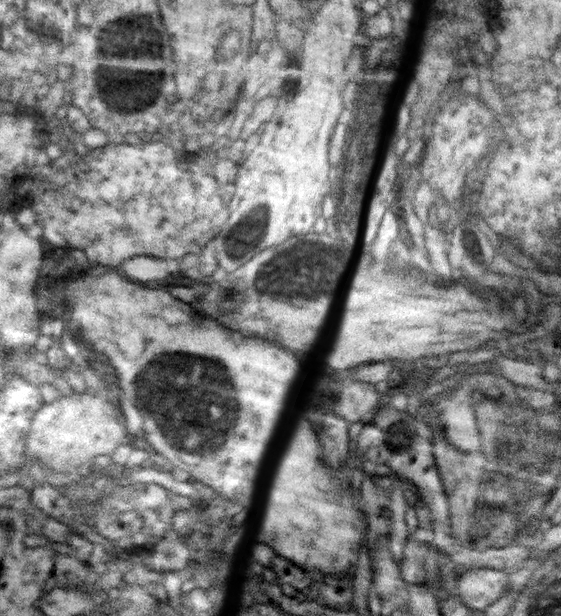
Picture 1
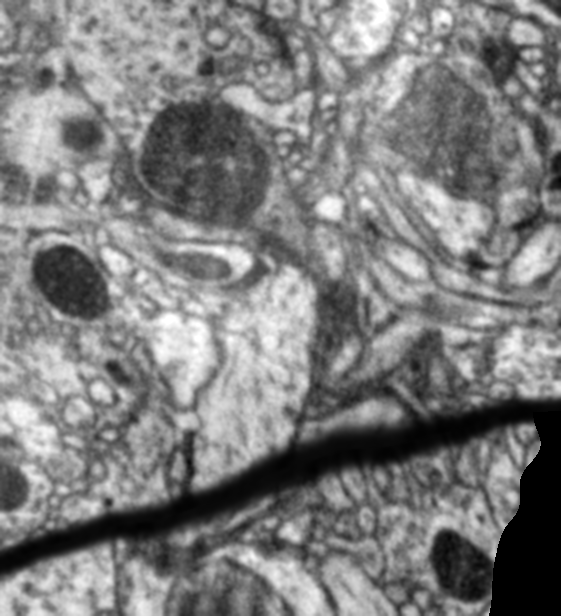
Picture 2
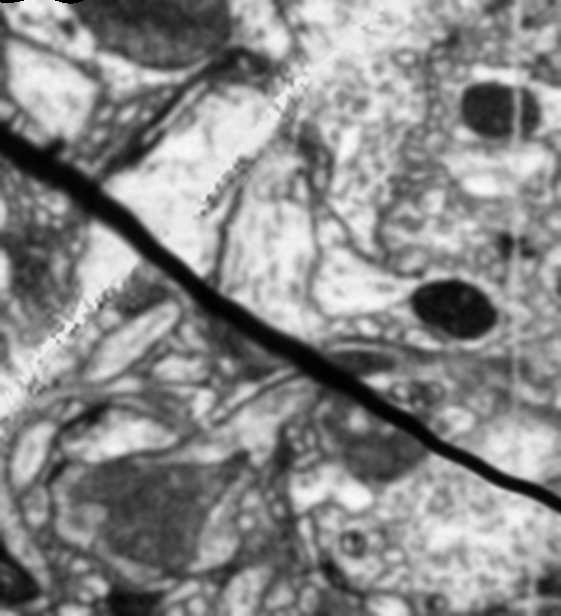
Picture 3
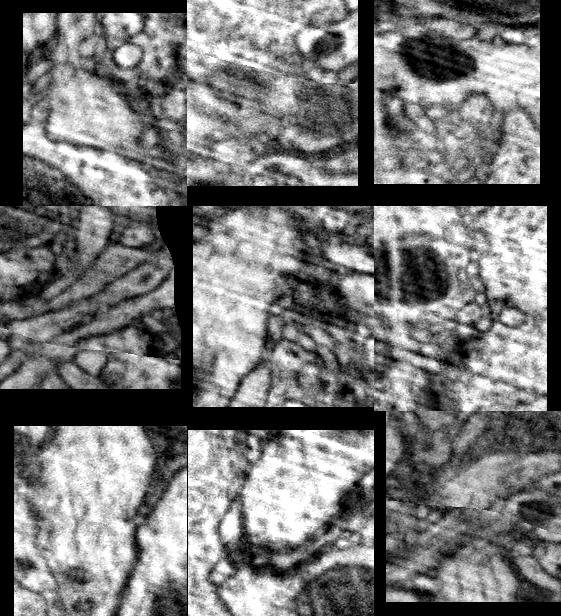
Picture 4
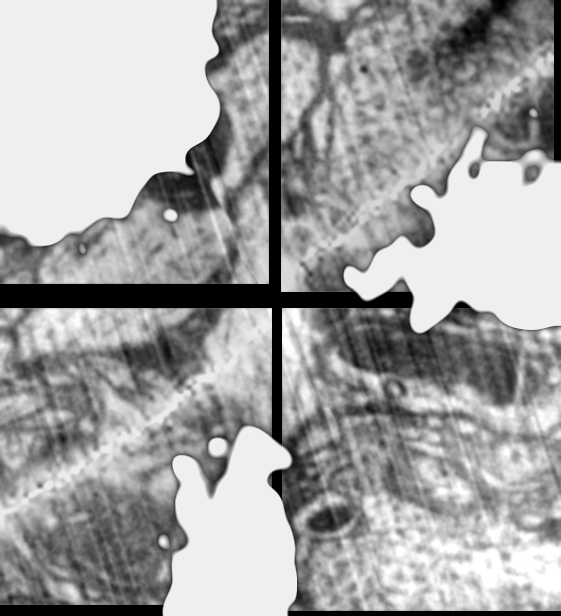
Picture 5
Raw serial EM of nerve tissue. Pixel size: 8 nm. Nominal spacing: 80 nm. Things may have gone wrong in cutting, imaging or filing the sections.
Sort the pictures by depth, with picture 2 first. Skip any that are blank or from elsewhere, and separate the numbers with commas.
2, 3, 4, 5, 1

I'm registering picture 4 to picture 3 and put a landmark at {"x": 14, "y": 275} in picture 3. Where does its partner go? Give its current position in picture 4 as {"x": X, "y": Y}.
{"x": 323, "y": 283}

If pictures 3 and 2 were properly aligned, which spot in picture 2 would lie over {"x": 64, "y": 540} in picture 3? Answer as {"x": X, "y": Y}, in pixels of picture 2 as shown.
{"x": 531, "y": 132}

